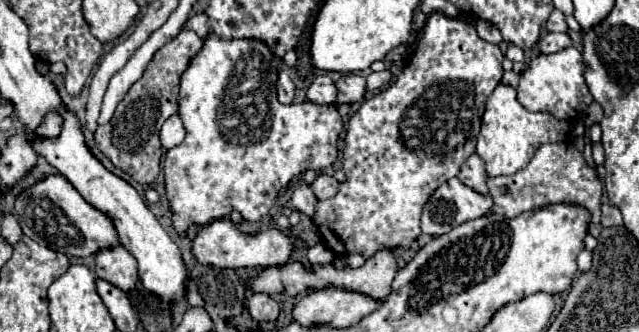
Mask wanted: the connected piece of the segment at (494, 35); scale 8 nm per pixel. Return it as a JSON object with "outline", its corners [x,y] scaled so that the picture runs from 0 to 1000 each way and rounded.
{"outline":[[[750,60],[746,66],[746,102],[750,102],[750,114],[753,120],[759,120],[759,127],[768,127],[768,133],[781,133],[787,114],[784,114],[784,102],[781,102],[781,90],[768,72],[768,66],[759,66],[759,60]]]}

